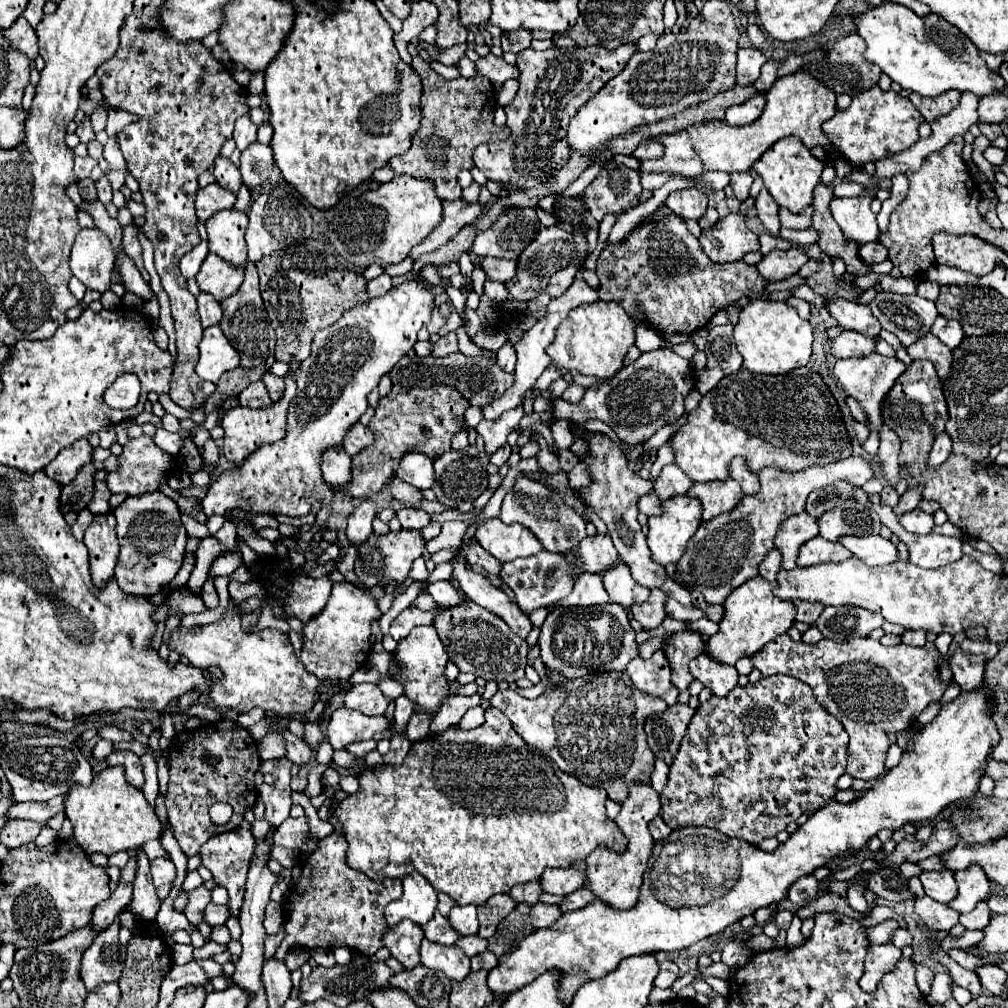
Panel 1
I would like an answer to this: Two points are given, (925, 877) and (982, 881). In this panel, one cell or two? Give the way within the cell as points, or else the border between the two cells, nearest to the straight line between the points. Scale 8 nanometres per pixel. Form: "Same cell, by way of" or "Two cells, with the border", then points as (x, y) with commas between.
Two cells, with the border (946, 905), (951, 903), (952, 900), (955, 900), (957, 896), (957, 881), (955, 881), (955, 873)

